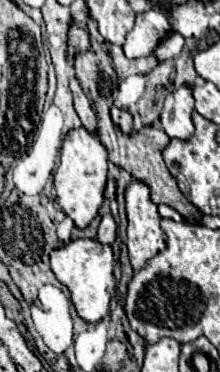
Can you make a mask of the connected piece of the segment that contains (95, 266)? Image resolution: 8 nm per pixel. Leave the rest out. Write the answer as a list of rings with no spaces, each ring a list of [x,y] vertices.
[[[93,238],[69,240],[67,244],[51,250],[51,270],[55,272],[57,280],[69,288],[71,302],[83,320],[99,322],[109,314],[111,292],[115,290],[111,246],[105,246]]]

